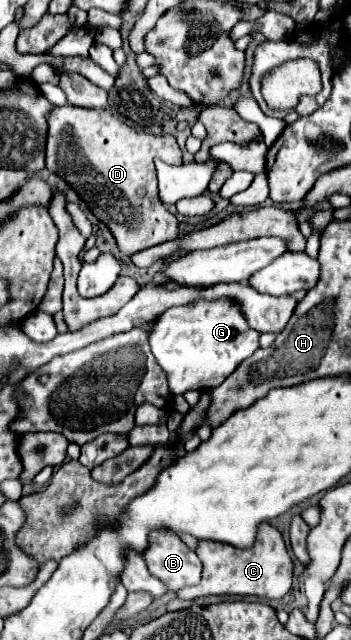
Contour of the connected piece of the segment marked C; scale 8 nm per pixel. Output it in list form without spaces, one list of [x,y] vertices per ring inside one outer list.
[[[260,524],[260,536],[256,536],[256,544],[248,550],[232,548],[230,544],[216,544],[210,540],[200,540],[196,554],[204,564],[202,582],[192,588],[182,588],[176,592],[180,600],[196,600],[200,596],[262,596],[262,598],[282,598],[292,586],[292,560],[286,552],[282,534],[270,524]]]

